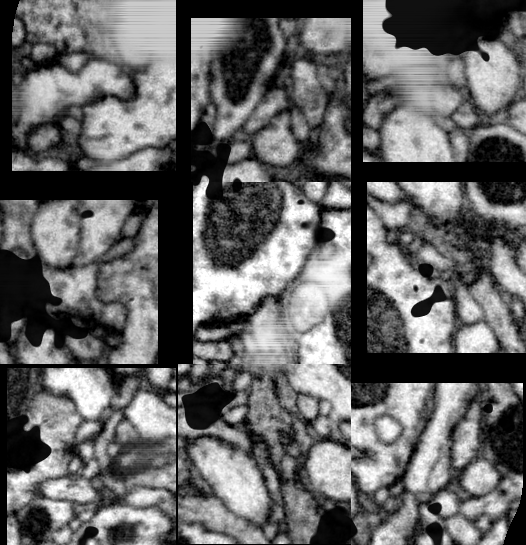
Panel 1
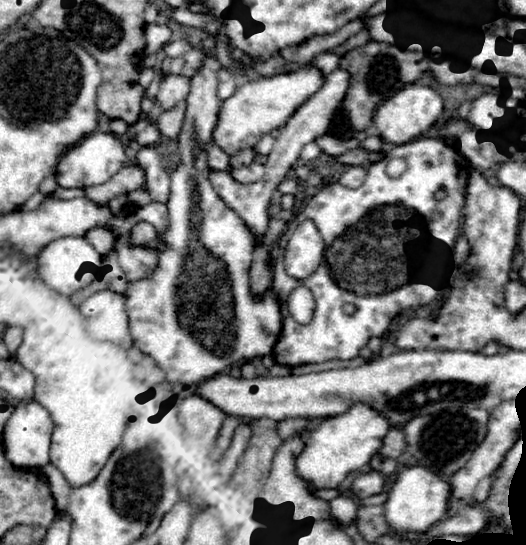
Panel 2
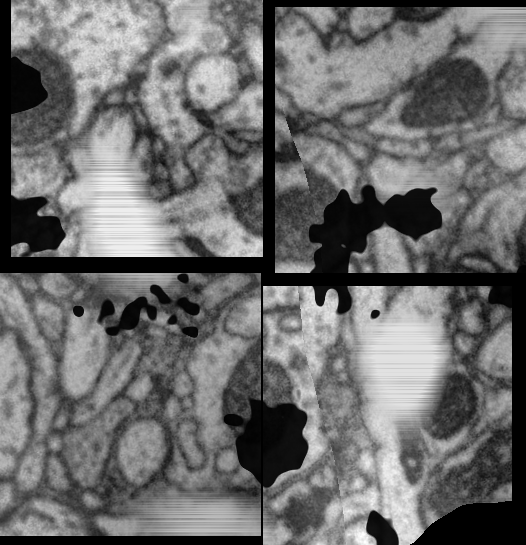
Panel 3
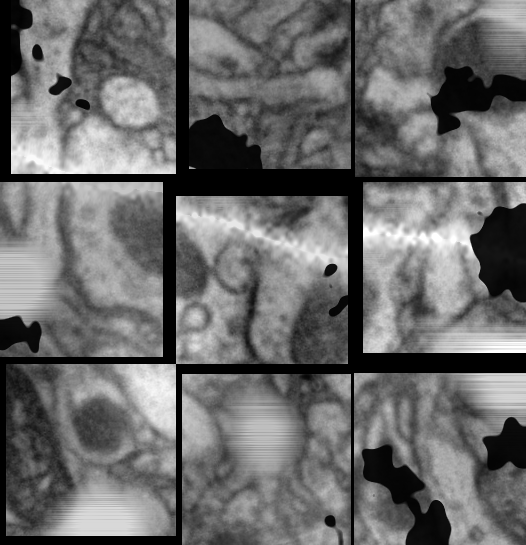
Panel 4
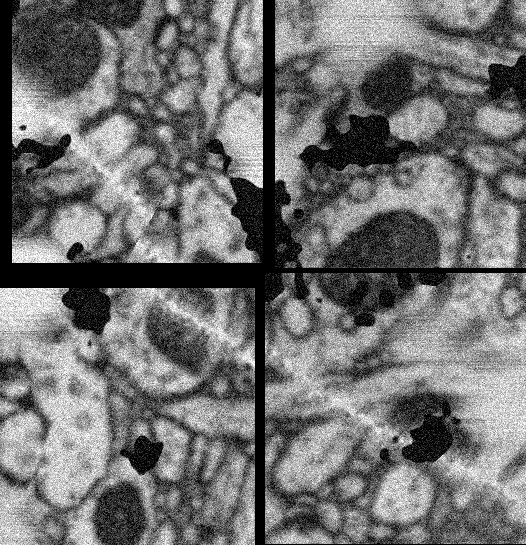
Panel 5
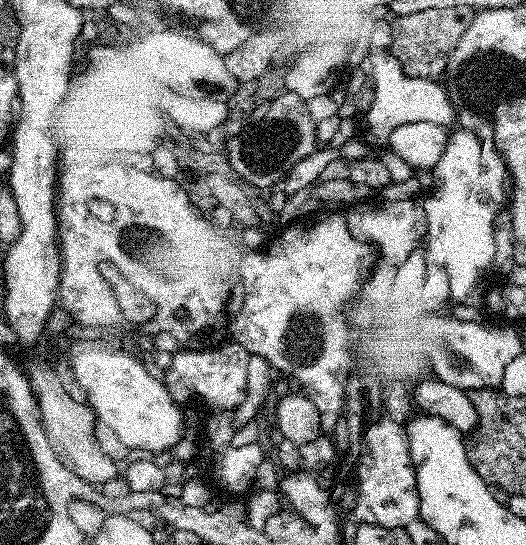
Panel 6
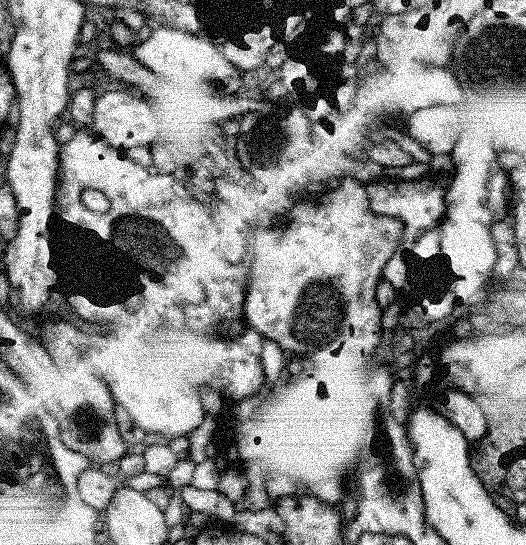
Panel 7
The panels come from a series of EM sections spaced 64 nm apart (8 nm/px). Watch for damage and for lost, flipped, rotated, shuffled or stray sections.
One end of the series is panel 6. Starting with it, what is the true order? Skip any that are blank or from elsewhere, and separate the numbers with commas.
6, 7, 4, 1, 3, 2, 5

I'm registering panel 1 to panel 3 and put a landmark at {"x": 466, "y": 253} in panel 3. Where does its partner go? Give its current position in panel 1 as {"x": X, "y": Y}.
{"x": 377, "y": 86}

